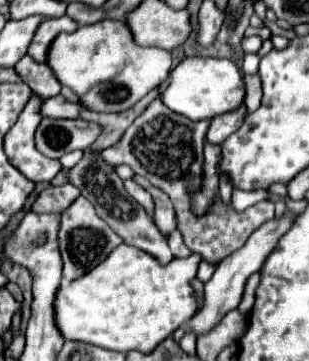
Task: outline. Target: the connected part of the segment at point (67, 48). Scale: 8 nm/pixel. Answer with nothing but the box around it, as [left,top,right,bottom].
[47,21,171,113]

